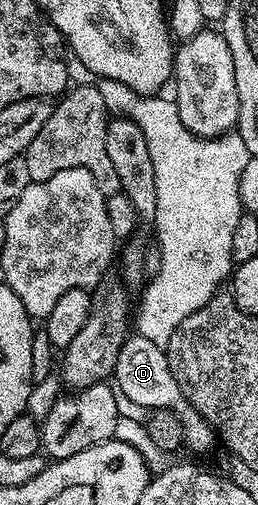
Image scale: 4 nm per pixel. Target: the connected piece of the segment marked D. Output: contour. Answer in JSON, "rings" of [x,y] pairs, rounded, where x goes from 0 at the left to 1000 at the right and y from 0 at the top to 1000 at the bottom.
{"rings":[[[535,663],[496,665],[492,675],[469,687],[469,703],[453,703],[438,754],[457,776],[500,782],[500,790],[516,790],[516,798],[547,798],[547,806],[562,806],[574,814],[589,810],[667,810],[709,840],[713,883],[837,879],[841,859],[833,851],[729,798],[721,782],[702,774],[671,735],[655,727],[647,693],[636,685]]]}

